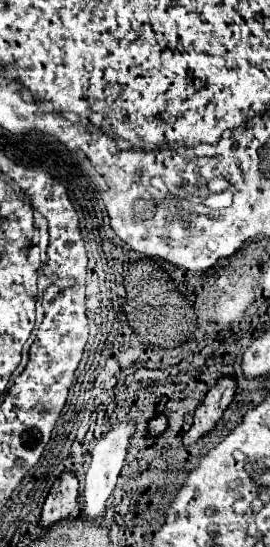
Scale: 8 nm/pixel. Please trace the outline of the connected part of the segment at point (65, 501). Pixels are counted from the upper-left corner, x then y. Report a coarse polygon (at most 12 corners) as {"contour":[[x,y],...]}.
{"contour":[[65,470],[51,486],[41,524],[77,510],[79,482]]}

